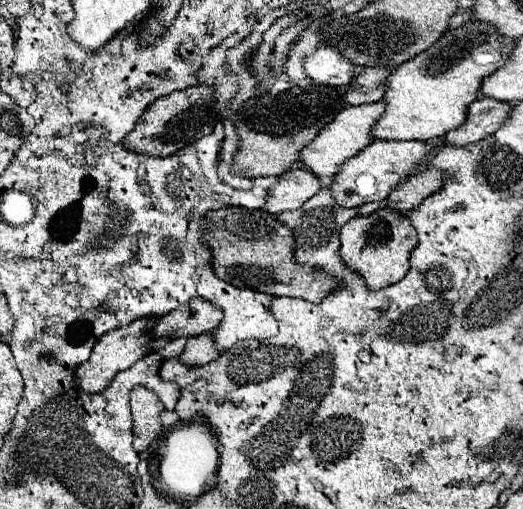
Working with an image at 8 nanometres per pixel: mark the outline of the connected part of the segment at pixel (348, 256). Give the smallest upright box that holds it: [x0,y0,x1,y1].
[339,208,417,290]

